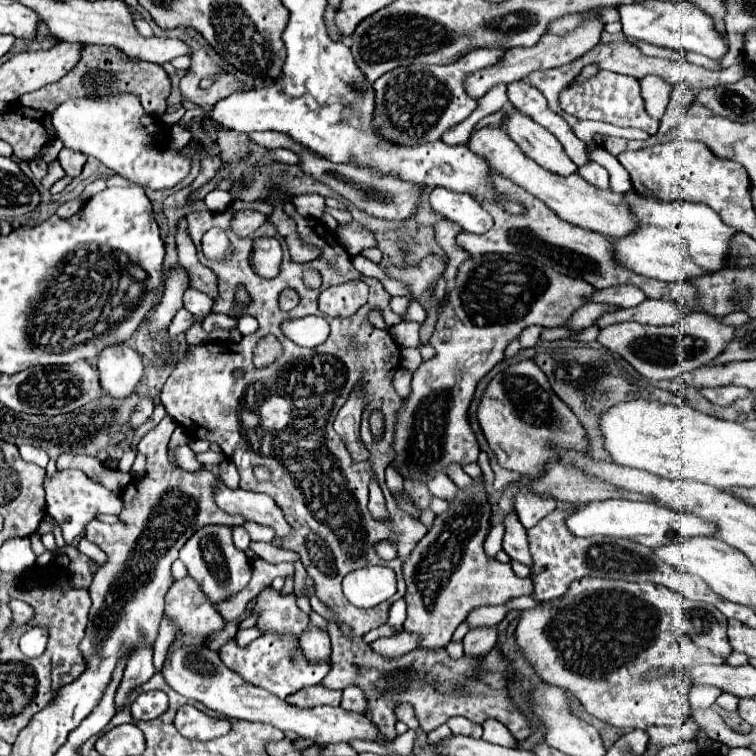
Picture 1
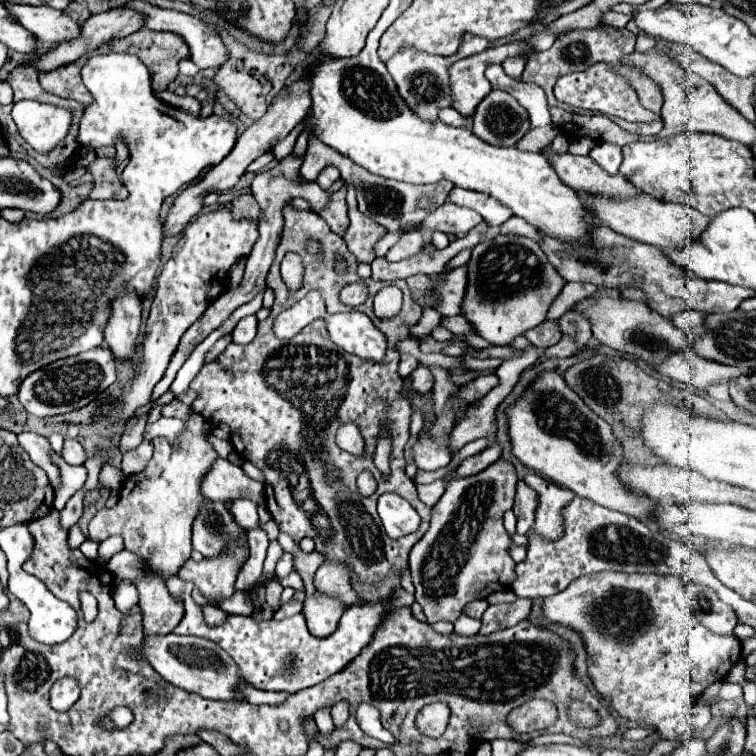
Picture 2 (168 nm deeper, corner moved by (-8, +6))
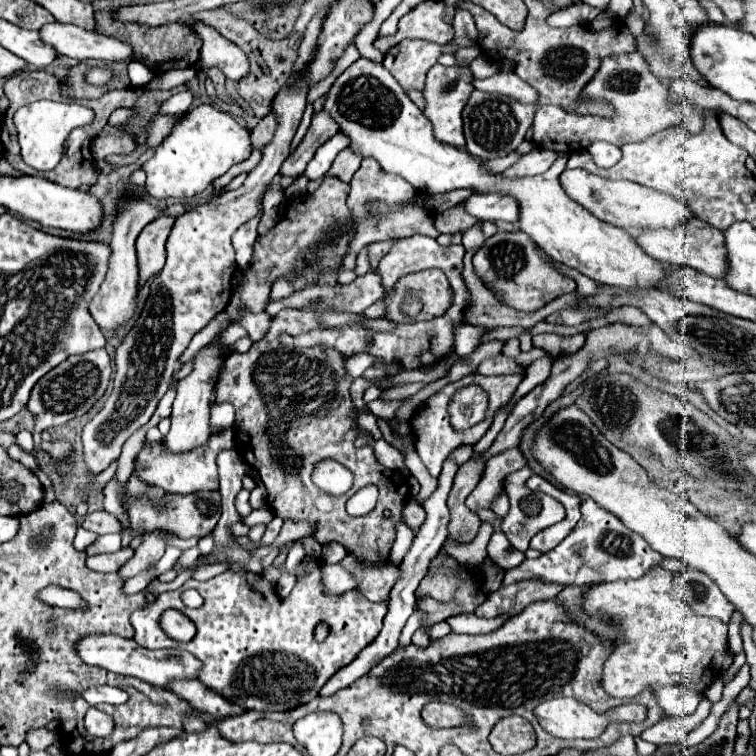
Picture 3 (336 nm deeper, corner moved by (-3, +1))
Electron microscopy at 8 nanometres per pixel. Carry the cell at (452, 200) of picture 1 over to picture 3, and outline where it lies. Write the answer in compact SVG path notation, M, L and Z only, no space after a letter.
M498 192L496 194L472 194L464 206L478 220L518 224L518 204L514 204L510 196L498 196Z

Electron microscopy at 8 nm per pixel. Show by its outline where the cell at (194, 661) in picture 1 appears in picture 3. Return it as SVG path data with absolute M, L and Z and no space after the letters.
M94 634L94 636L84 636L78 644L76 644L76 652L78 656L90 664L90 666L98 666L104 670L110 670L114 674L122 674L122 676L134 676L140 678L144 682L150 682L152 686L162 686L166 688L166 684L172 678L192 678L196 680L198 670L202 668L200 660L196 660L190 652L186 650L178 650L178 648L168 648L168 650L146 650L142 646L138 646L134 640L122 638L118 634Z

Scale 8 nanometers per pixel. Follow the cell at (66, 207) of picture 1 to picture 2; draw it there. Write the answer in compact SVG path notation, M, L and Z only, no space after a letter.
M97 157L87 169L95 177L95 185L89 193L89 199L125 199L127 197L127 189L123 187L123 183L115 173L113 159Z

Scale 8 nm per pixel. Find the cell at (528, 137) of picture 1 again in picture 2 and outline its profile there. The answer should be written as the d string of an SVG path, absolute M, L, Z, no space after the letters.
M545 147L545 151L541 155L545 155L549 159L549 163L553 163L553 169L557 171L559 179L565 185L569 185L571 189L575 189L575 191L589 191L589 193L611 195L611 197L621 197L621 199L633 197L633 195L639 193L639 189L633 183L629 183L627 179L623 179L623 175L609 175L609 173L605 173L599 165L595 165L595 161L591 157L579 157L579 155L571 155L571 153L555 155L553 151L547 151L547 147Z

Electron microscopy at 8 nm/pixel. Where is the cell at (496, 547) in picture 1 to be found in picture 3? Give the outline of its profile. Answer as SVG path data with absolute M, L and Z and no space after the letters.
M502 489L497 499L493 502L491 509L496 515L504 517L506 514L508 514L509 508L509 498L507 497L505 490Z

